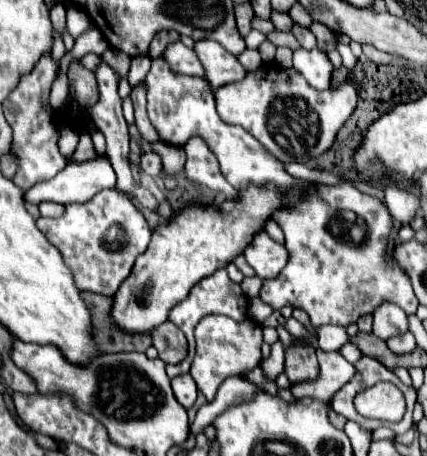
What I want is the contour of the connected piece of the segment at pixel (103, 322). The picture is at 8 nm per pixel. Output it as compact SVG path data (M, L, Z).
M82 291L82 297L92 313L94 337L102 353L120 353L120 351L146 351L152 345L150 333L126 333L110 317L112 297L98 295L92 291Z

